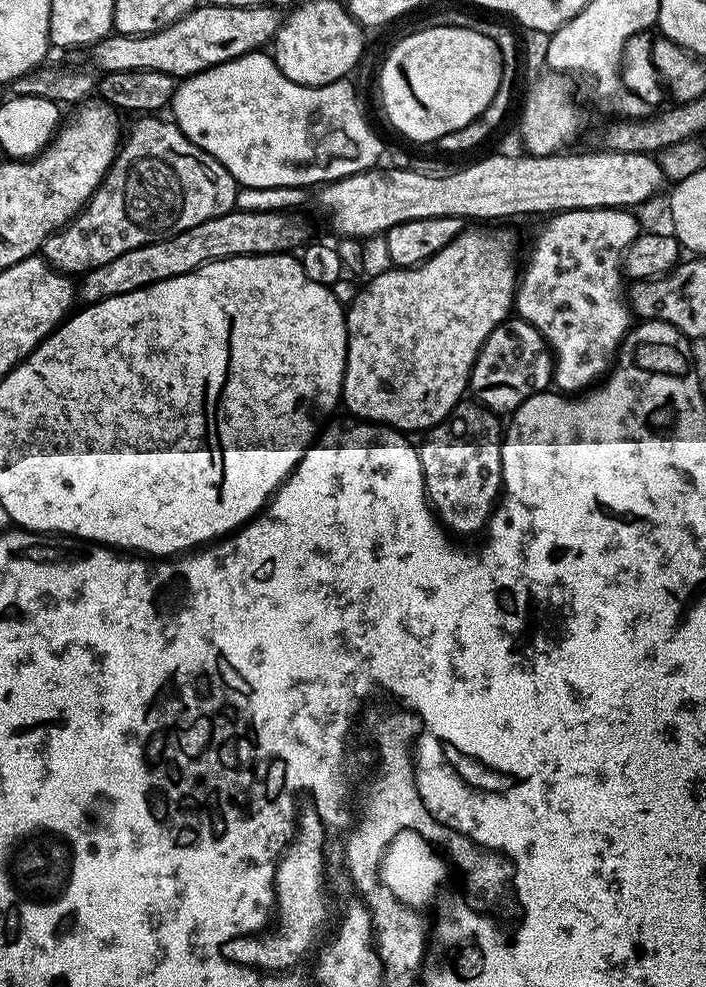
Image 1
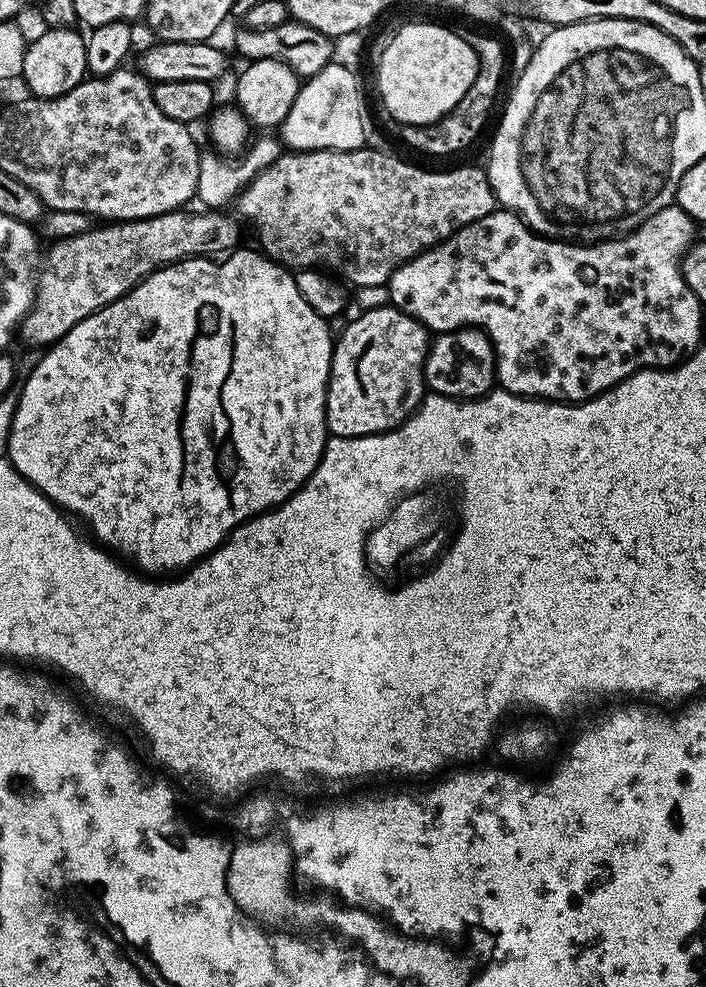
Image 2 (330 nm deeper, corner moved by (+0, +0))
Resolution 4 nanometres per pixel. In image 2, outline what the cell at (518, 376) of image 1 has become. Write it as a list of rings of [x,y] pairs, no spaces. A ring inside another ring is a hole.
[[[467,327],[439,333],[428,345],[424,383],[435,395],[451,396],[457,400],[477,400],[493,391],[497,383],[496,352],[487,332]]]

